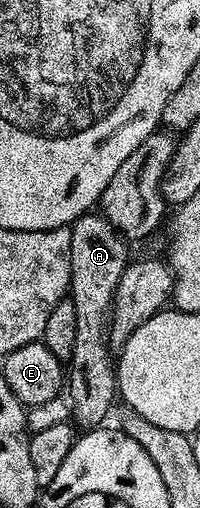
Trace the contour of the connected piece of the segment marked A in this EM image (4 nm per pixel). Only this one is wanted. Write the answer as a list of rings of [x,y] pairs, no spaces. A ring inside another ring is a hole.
[[[101,213],[82,215],[70,224],[70,228],[69,298],[73,309],[77,309],[77,341],[73,345],[73,353],[69,360],[71,414],[80,428],[83,426],[83,429],[99,429],[106,424],[103,422],[106,421],[115,399],[117,403],[117,363],[109,346],[109,324],[117,285],[129,262],[129,243]]]

